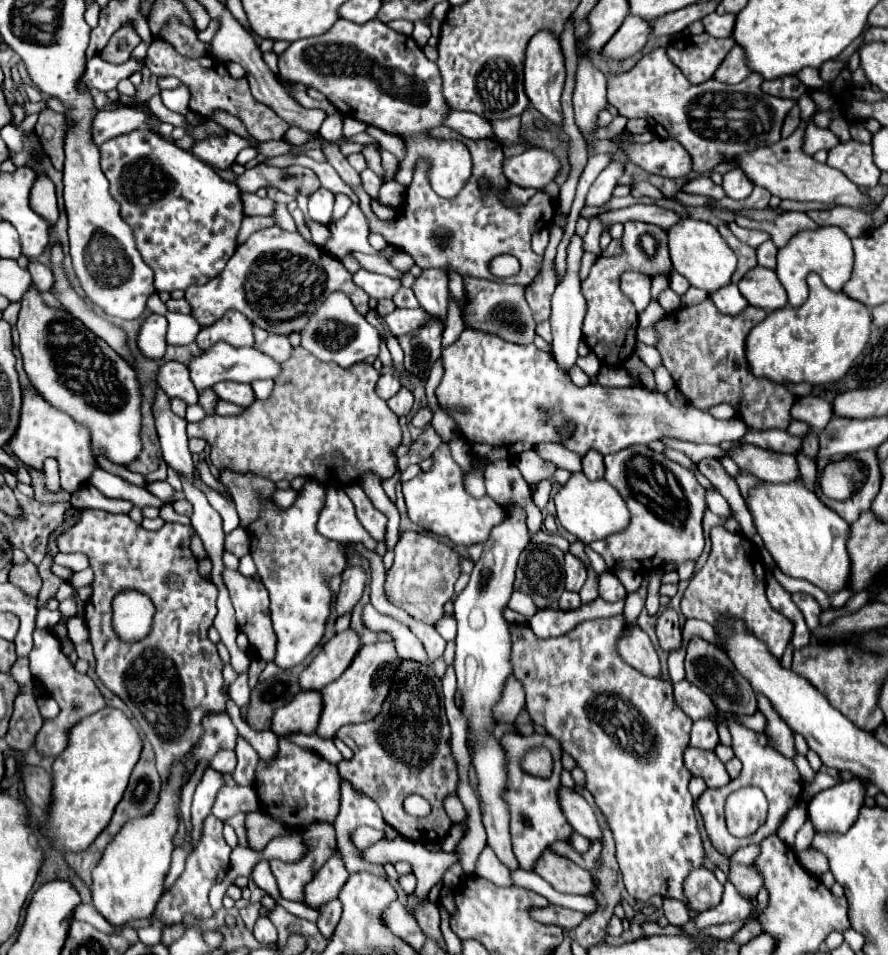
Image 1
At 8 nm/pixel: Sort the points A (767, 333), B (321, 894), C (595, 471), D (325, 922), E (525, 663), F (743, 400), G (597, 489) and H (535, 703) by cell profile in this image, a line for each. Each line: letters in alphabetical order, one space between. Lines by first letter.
A
B
C
D
E H
F
G

